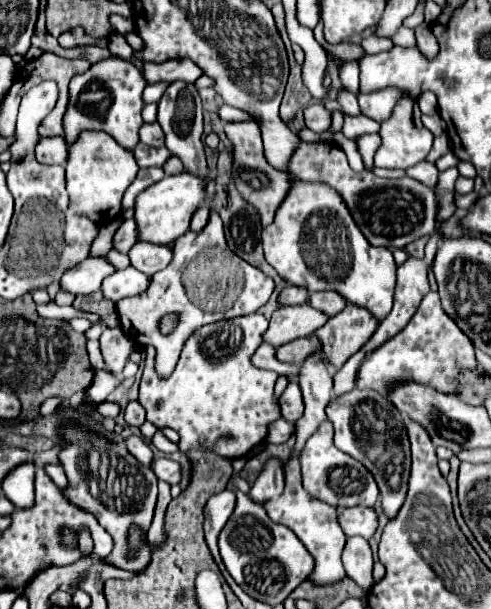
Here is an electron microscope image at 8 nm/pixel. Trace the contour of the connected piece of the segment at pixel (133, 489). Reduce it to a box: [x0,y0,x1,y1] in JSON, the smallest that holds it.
[57,422,157,572]

